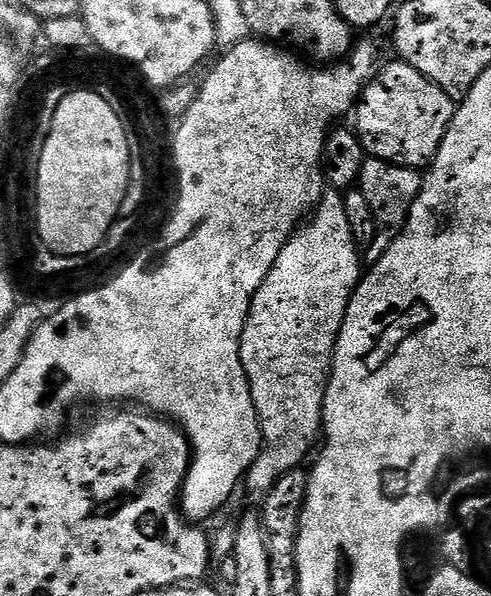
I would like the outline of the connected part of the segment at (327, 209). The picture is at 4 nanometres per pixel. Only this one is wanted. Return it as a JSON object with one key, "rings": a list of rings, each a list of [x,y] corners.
{"rings":[[[327,190],[322,193],[322,200],[318,207],[314,209],[312,215],[295,231],[290,241],[284,246],[280,258],[276,258],[276,266],[268,274],[268,278],[260,286],[260,290],[254,296],[250,304],[250,316],[246,319],[246,325],[242,331],[242,341],[240,342],[240,358],[246,371],[246,377],[252,390],[252,402],[256,406],[258,424],[262,428],[262,451],[258,453],[256,462],[244,477],[244,488],[247,488],[254,496],[265,497],[270,489],[278,483],[281,476],[286,476],[299,467],[298,464],[314,448],[314,443],[319,443],[320,433],[323,431],[322,407],[326,397],[326,387],[330,381],[330,370],[334,367],[334,347],[338,344],[338,331],[342,328],[342,323],[346,317],[346,311],[350,305],[350,300],[354,297],[354,291],[358,289],[364,275],[362,260],[358,244],[354,241],[352,226],[348,226],[348,214],[344,214],[343,193],[338,190]]]}

